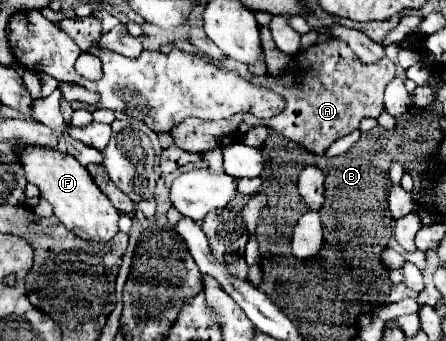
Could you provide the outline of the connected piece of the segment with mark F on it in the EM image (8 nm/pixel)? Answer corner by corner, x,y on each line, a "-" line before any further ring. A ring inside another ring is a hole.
18,143
16,153
18,153
18,163
24,169
26,181
34,183
40,189
40,197
52,205
54,215
66,225
66,229
76,233
80,239
96,243
106,243
118,233
120,213
108,201
108,197
104,197
104,193
96,187
88,169
80,165
76,159
72,159
70,153
50,147
24,145
24,143

